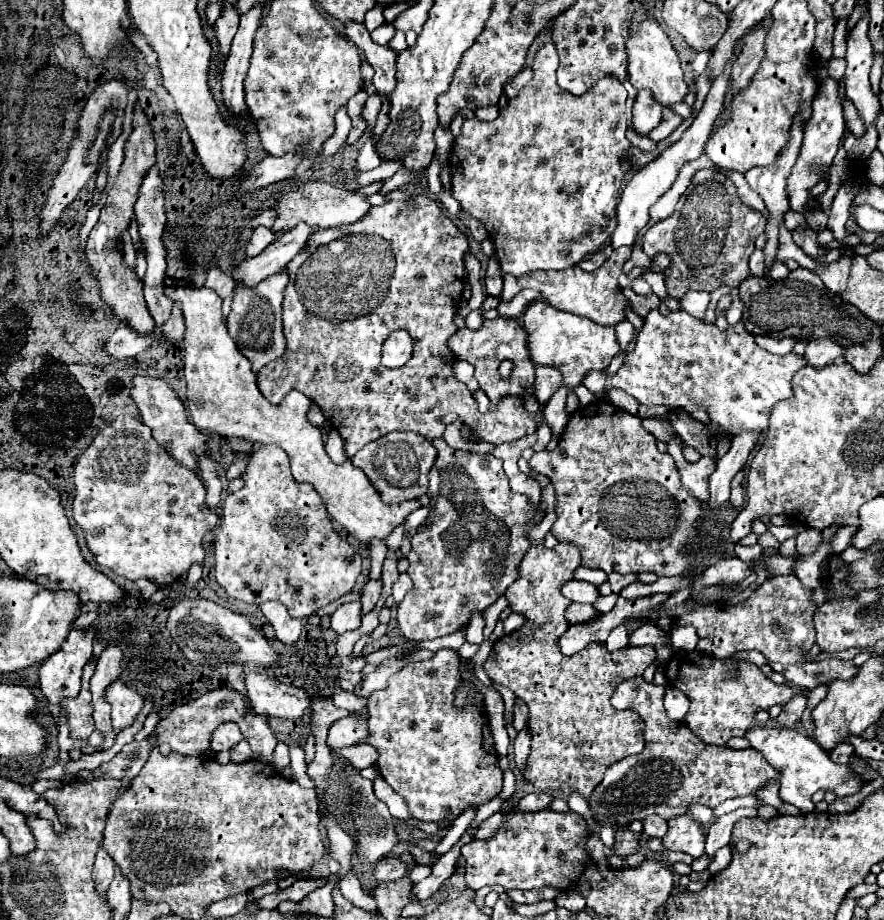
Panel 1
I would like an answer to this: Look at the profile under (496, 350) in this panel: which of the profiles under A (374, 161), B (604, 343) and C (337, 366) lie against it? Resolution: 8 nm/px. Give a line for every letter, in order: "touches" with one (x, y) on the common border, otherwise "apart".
A: apart
B: touches (527, 343)
C: touches (505, 397)

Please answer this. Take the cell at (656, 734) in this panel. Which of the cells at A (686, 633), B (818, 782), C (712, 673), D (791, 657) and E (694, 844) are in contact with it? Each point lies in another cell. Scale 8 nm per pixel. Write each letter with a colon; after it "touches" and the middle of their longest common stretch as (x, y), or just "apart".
A: apart
B: touches (768, 762)
C: touches (700, 738)
D: apart
E: touches (677, 815)

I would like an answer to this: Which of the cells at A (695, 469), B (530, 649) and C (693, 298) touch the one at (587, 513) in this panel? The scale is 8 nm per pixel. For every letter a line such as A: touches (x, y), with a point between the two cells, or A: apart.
A: touches (681, 481)
B: touches (577, 548)
C: apart

